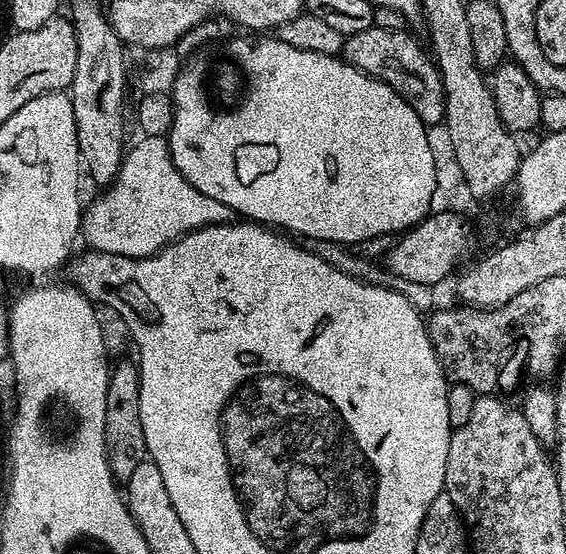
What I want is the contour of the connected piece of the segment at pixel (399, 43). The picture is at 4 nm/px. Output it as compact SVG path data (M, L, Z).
M370 26L365 32L346 35L342 59L349 66L355 66L363 74L389 84L413 108L413 112L426 127L444 121L447 113L447 97L443 91L443 76L439 73L435 59L426 49L419 47L415 38L410 38L406 29L389 31L386 28Z

